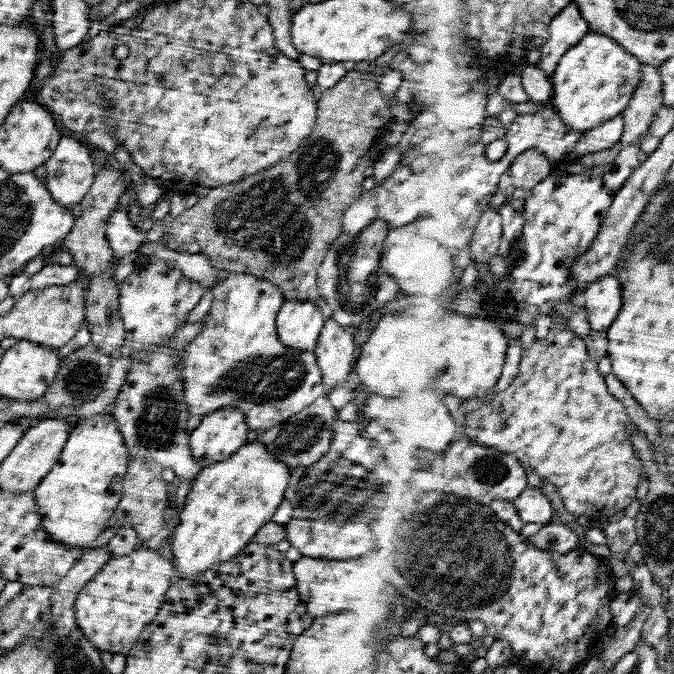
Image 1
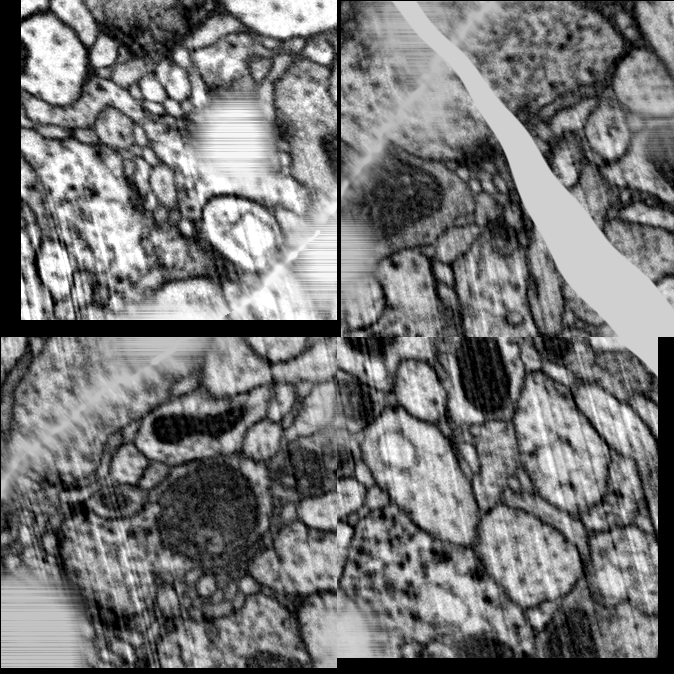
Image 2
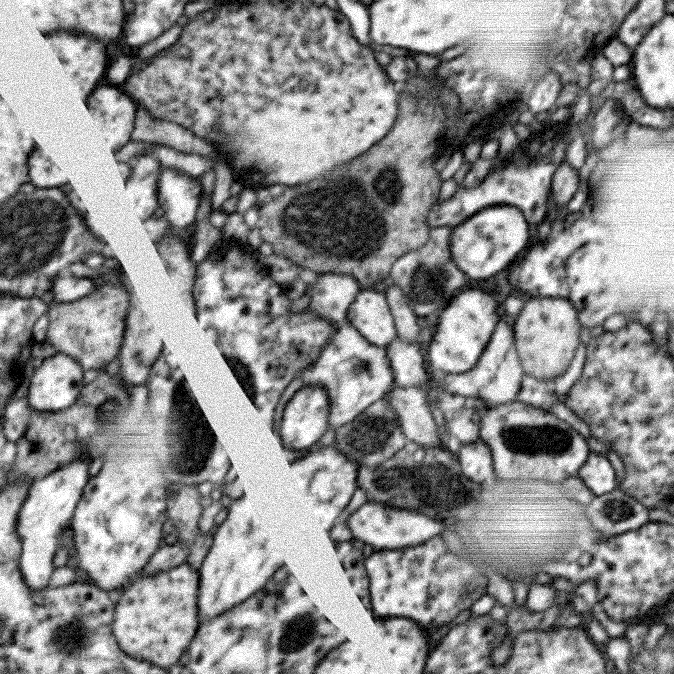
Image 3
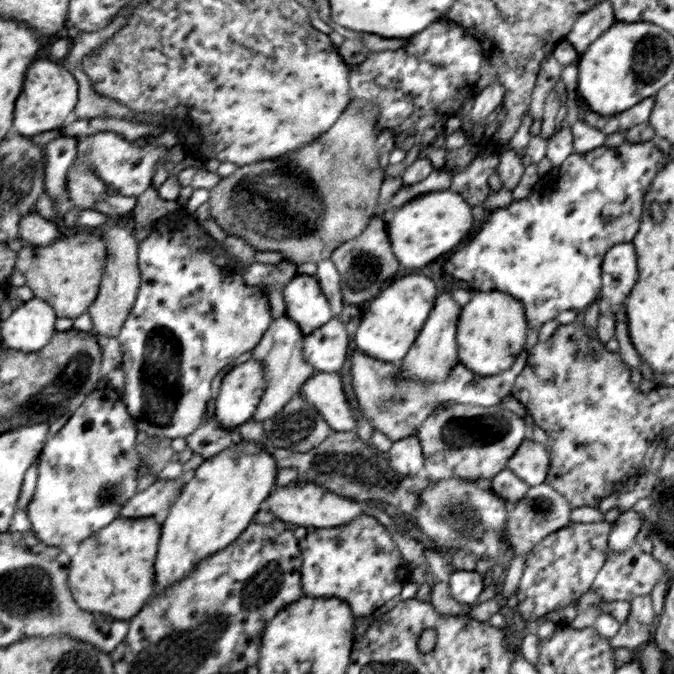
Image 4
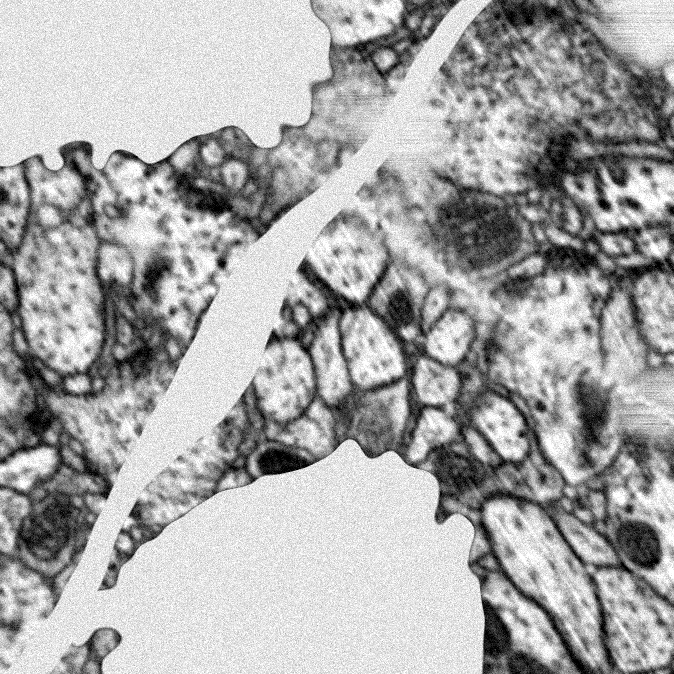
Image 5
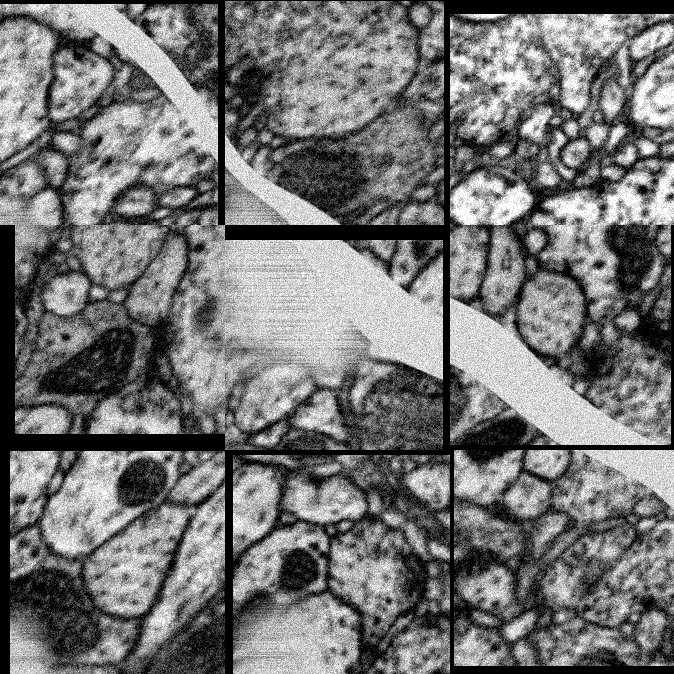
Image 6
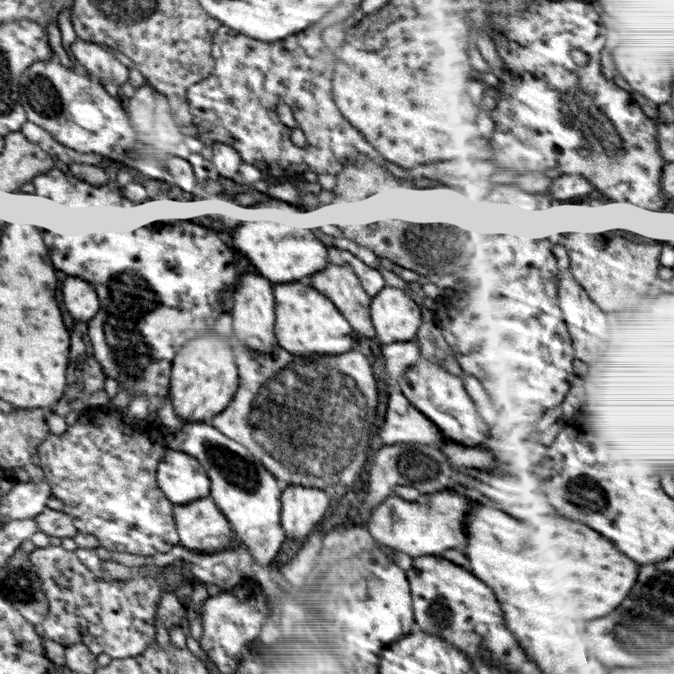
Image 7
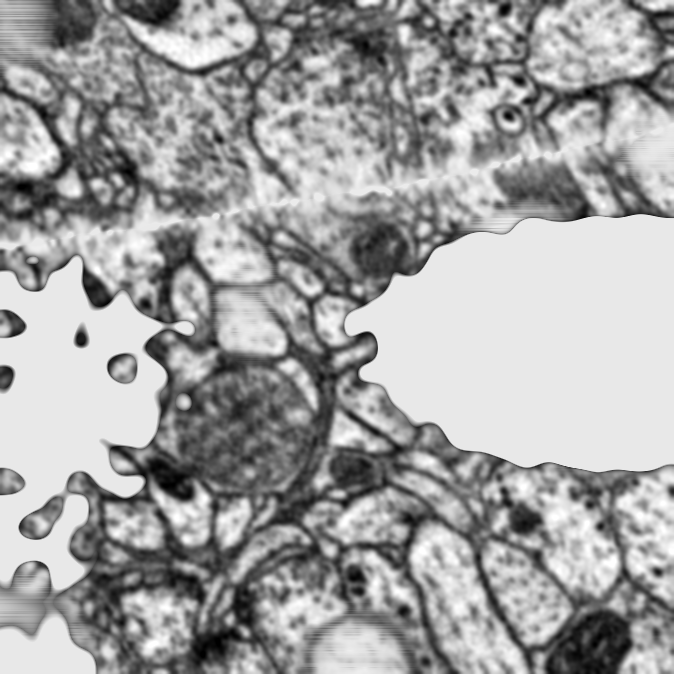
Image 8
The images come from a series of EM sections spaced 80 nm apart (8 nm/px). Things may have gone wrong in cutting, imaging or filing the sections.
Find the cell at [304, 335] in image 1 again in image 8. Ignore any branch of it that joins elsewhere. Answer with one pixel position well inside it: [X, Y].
[338, 320]

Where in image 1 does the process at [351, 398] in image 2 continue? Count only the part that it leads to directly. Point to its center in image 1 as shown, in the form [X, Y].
[304, 439]

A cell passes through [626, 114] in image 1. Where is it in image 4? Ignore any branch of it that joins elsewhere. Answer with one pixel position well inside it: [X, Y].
[668, 119]

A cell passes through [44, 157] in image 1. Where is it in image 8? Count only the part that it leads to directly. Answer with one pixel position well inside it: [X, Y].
[577, 127]

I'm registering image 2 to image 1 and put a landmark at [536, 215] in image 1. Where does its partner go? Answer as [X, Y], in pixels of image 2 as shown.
[113, 179]

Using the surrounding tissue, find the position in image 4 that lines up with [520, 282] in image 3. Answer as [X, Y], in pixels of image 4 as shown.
[463, 272]

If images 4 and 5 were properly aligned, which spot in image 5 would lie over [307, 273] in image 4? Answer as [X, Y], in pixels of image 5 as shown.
[451, 308]

